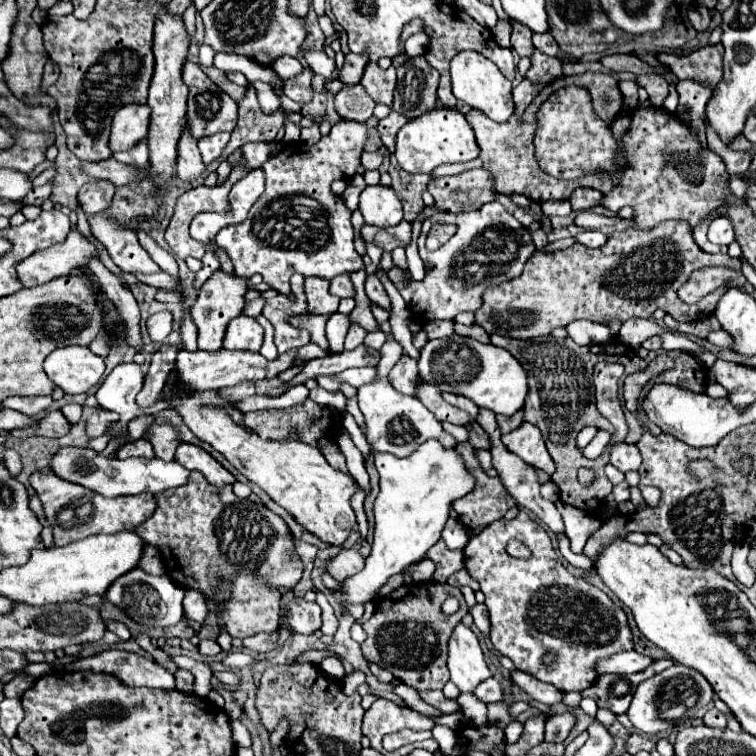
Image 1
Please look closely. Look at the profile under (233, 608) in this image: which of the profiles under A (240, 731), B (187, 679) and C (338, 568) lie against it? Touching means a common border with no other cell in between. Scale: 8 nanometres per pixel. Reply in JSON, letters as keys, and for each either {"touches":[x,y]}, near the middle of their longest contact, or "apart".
{"A":"apart","B":"apart","C":"apart"}

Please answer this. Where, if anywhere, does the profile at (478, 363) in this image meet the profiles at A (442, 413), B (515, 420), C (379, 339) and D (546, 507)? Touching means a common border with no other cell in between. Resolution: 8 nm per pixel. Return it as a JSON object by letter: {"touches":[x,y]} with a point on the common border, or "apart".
{"A":{"touches":[431,384]},"B":{"touches":[508,415]},"C":"apart","D":{"touches":[488,410]}}

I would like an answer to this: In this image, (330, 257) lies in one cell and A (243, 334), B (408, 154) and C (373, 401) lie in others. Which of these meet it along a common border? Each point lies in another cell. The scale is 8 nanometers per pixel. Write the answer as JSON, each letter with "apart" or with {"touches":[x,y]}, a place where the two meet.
{"A":"apart","B":"apart","C":"apart"}

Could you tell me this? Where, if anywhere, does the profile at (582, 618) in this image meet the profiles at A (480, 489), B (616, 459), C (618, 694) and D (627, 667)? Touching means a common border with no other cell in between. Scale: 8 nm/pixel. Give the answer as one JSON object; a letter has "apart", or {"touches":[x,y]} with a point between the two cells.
{"A":{"touches":[493,522]},"B":"apart","C":{"touches":[584,689]},"D":{"touches":[611,656]}}

